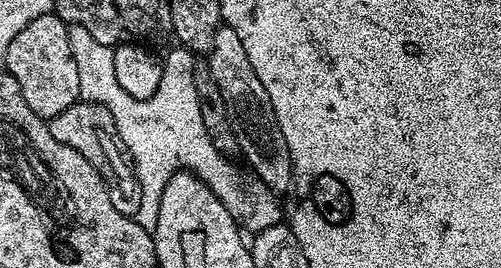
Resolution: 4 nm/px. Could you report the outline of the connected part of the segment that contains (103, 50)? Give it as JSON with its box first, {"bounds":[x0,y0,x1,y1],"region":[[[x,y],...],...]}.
{"bounds":[69,23,281,235],"region":[[[76,23],[69,28],[70,51],[74,55],[74,63],[78,63],[78,87],[83,100],[97,101],[99,105],[104,105],[114,115],[114,123],[118,127],[120,136],[119,144],[126,150],[130,164],[138,183],[142,187],[142,207],[138,207],[135,220],[143,229],[149,231],[155,230],[158,211],[160,210],[160,200],[162,191],[166,183],[179,169],[194,173],[198,179],[202,179],[218,195],[220,202],[230,211],[230,215],[236,220],[237,225],[245,230],[249,229],[249,234],[255,235],[261,233],[266,227],[274,227],[281,224],[280,205],[277,194],[267,189],[260,180],[254,175],[240,178],[240,173],[227,161],[225,154],[214,147],[212,136],[208,133],[206,123],[202,123],[202,107],[196,94],[196,78],[194,76],[194,57],[189,50],[183,47],[172,49],[168,53],[168,58],[163,58],[164,74],[158,83],[158,91],[150,99],[134,99],[122,91],[118,79],[114,75],[114,55],[113,46],[103,45],[94,34],[93,30],[87,24]]]}

